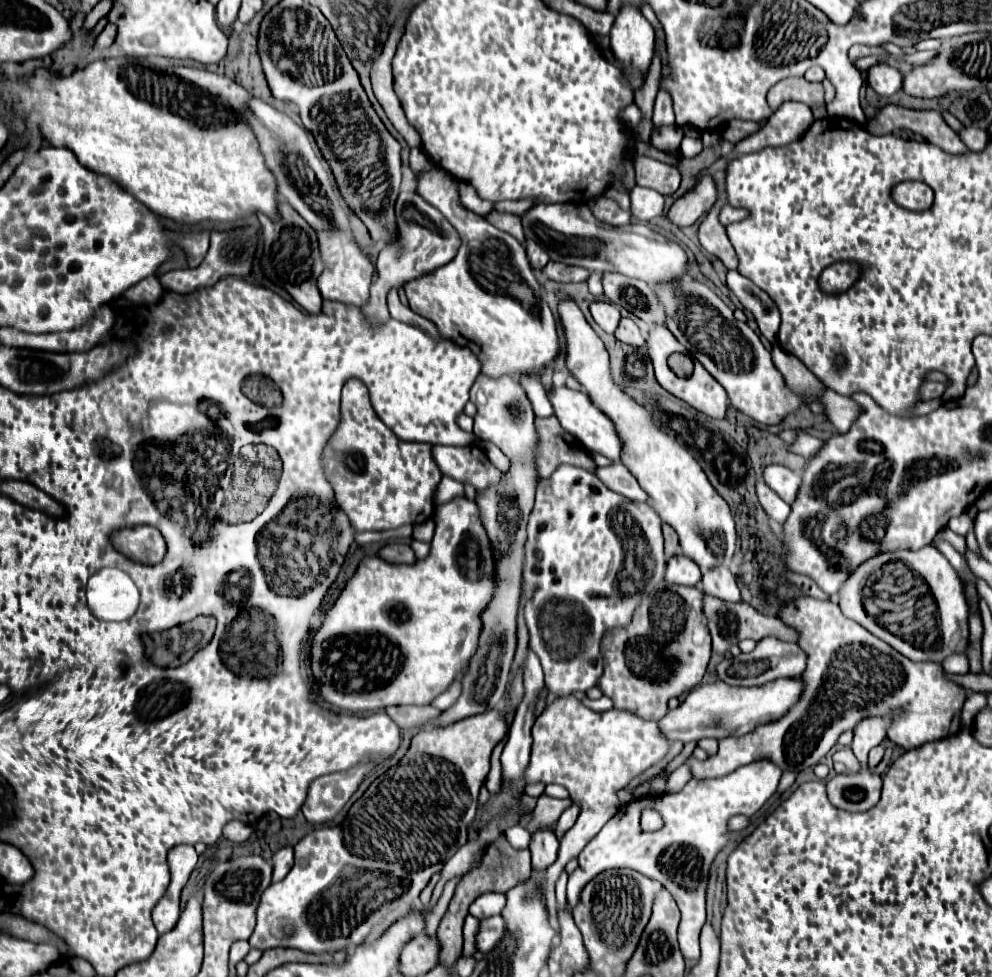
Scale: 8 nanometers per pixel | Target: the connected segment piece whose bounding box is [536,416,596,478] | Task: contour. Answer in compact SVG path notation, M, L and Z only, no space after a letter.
M556 416L536 418L536 430L540 434L540 446L536 450L540 478L548 478L560 464L572 464L588 472L596 470L590 452L560 426Z

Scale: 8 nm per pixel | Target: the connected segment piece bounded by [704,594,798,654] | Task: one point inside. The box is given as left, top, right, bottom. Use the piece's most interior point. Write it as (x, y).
(728, 622)

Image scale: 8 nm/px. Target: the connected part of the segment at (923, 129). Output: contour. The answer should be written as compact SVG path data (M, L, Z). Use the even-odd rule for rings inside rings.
M888 104L886 108L882 108L882 114L890 118L896 128L908 128L924 136L928 142L940 146L948 154L968 152L958 134L944 122L940 112L936 110L912 110L898 104Z

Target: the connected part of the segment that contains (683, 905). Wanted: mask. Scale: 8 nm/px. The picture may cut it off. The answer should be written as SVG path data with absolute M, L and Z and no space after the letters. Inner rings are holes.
M758 760L734 770L722 778L704 778L690 780L680 792L662 794L654 798L634 800L626 806L620 806L614 818L586 844L578 856L578 868L568 876L568 898L580 898L582 888L600 872L608 868L632 868L642 872L648 878L658 880L672 896L680 912L678 942L684 958L698 960L700 946L698 936L706 922L706 886L708 870L714 856L728 842L726 822L730 816L756 814L766 800L776 792L782 770L774 762ZM644 808L654 808L660 812L664 826L656 832L644 832L640 828L640 814ZM694 856L694 866L688 866Z

